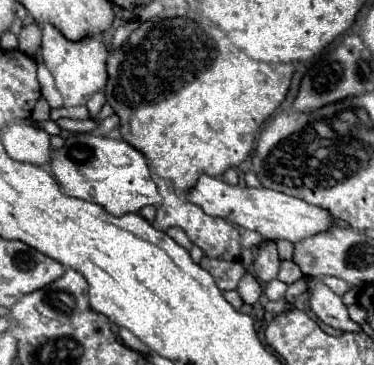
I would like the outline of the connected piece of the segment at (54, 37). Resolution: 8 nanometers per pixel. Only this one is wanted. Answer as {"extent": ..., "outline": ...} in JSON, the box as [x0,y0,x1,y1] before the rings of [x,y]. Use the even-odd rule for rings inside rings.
{"extent":[40,22,108,106],"outline":[[[46,22],[42,26],[40,51],[44,64],[50,68],[52,76],[56,80],[56,86],[64,98],[64,106],[86,104],[94,92],[104,90],[106,80],[108,80],[108,74],[106,74],[108,48],[96,36],[86,36],[82,40],[72,42],[68,38],[64,38],[64,34],[56,26]]]}

